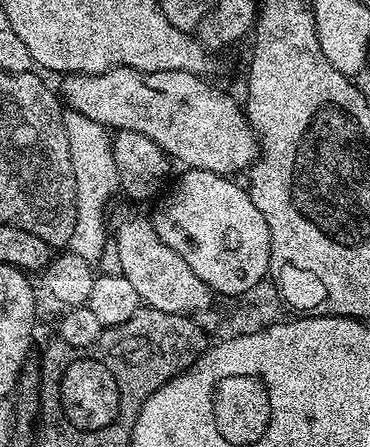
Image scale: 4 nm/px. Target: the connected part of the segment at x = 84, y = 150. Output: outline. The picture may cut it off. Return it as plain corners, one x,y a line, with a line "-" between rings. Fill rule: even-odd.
71,109
63,112
66,141
70,145
70,165
74,165
74,185
76,186
76,220
74,233
70,233
67,250
87,261
91,265
98,264
104,255
104,242
109,242
110,231
104,228
104,219
100,210
107,199
112,199
120,191
118,165
114,165
114,153
109,128
98,125
98,121
90,121
90,117
82,117
82,113

